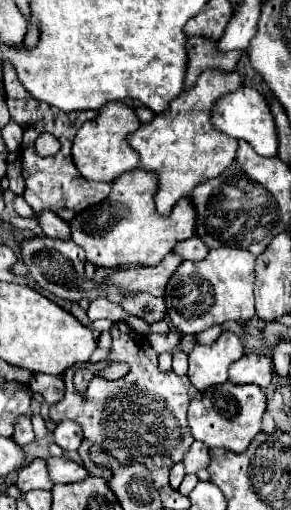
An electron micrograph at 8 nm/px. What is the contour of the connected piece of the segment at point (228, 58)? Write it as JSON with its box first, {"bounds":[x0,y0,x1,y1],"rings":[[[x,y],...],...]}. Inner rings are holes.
{"bounds":[184,38,242,90],"rings":[[[188,38],[188,68],[184,78],[184,90],[190,90],[192,84],[196,84],[196,78],[204,70],[224,70],[232,72],[238,64],[238,58],[242,52],[218,52],[214,48],[214,40],[206,38]]]}

